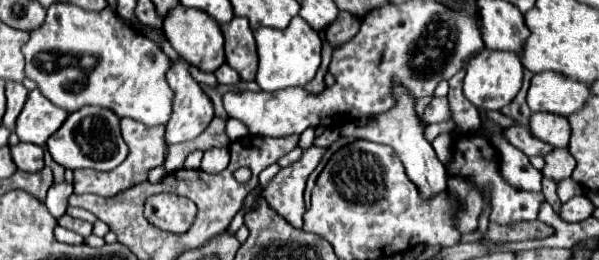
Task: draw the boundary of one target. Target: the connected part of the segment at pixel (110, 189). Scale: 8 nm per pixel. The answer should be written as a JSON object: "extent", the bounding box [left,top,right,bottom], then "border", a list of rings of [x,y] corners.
{"extent":[73,118,167,198],"border":[[[123,118],[121,120],[121,132],[123,138],[129,146],[129,156],[123,164],[119,164],[115,170],[111,172],[95,172],[95,170],[75,170],[73,172],[73,186],[75,186],[75,194],[97,194],[103,198],[113,198],[119,192],[125,192],[129,188],[133,188],[133,184],[141,184],[147,182],[147,174],[149,170],[161,166],[165,162],[165,152],[167,152],[167,144],[165,144],[165,126],[157,126],[157,128],[149,128],[137,120],[131,118]]]}

